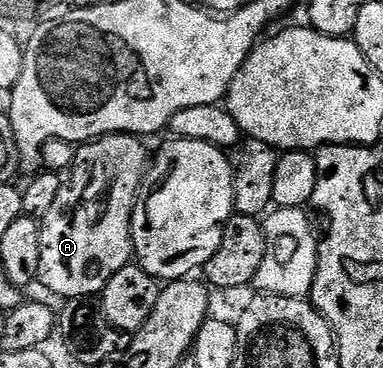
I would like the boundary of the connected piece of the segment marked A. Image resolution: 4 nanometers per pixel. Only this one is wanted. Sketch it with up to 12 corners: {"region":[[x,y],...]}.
{"region":[[136,135],[75,150],[40,221],[38,281],[96,297],[133,260]]}

